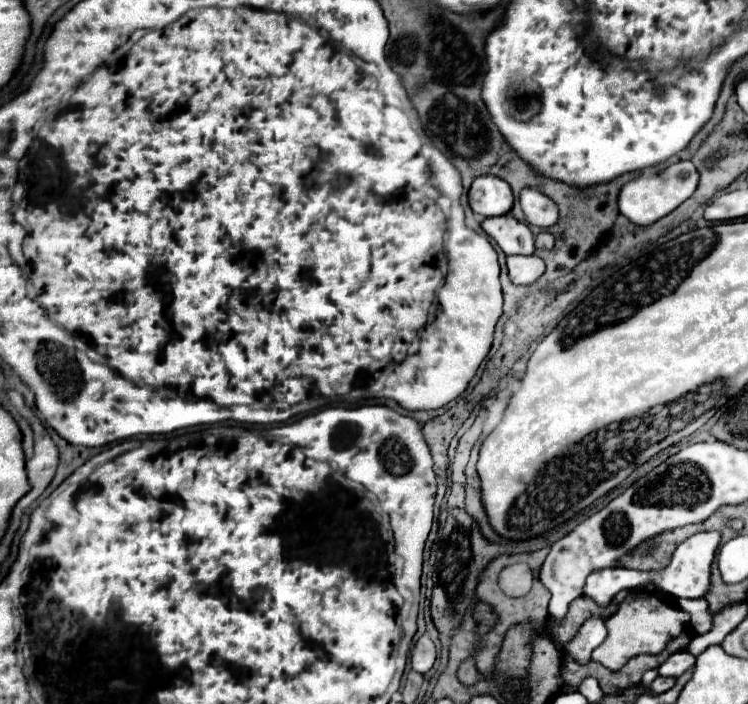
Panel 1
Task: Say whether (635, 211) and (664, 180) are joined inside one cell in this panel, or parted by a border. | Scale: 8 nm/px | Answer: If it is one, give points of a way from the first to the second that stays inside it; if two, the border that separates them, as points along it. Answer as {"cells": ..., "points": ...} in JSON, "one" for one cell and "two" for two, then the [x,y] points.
{"cells":"one","points":[[652,197]]}

